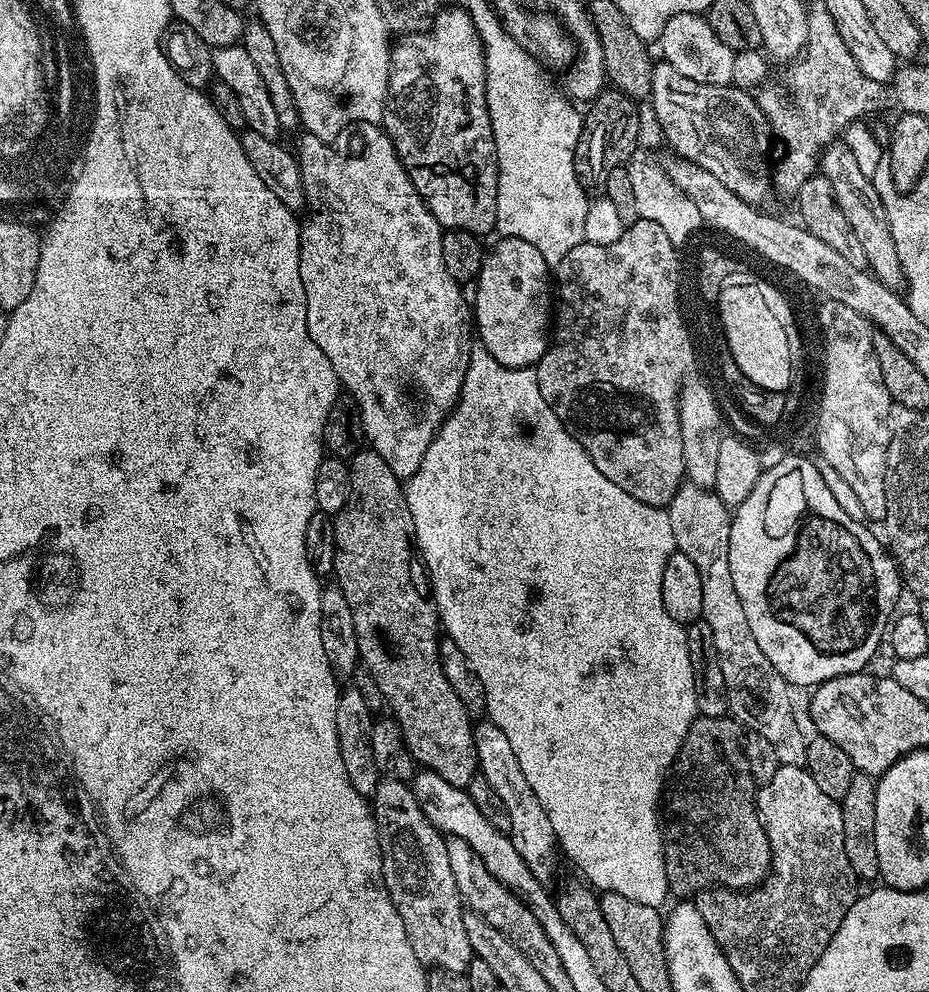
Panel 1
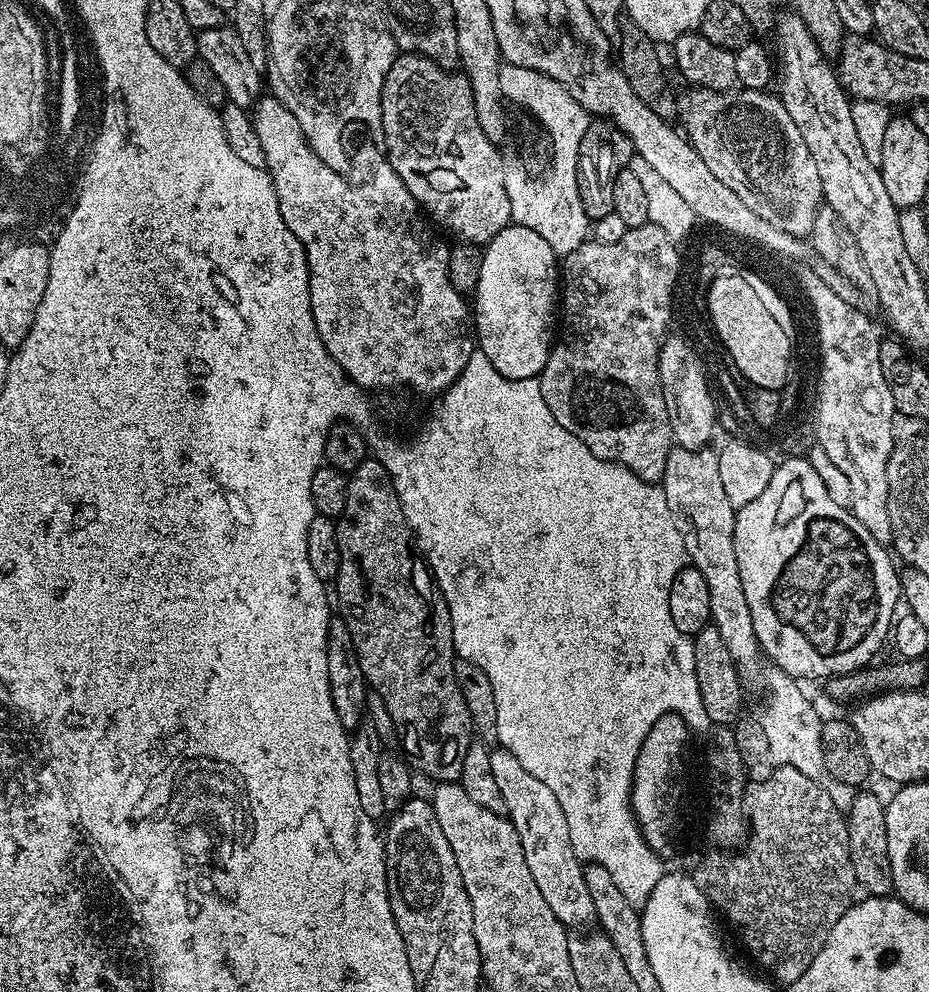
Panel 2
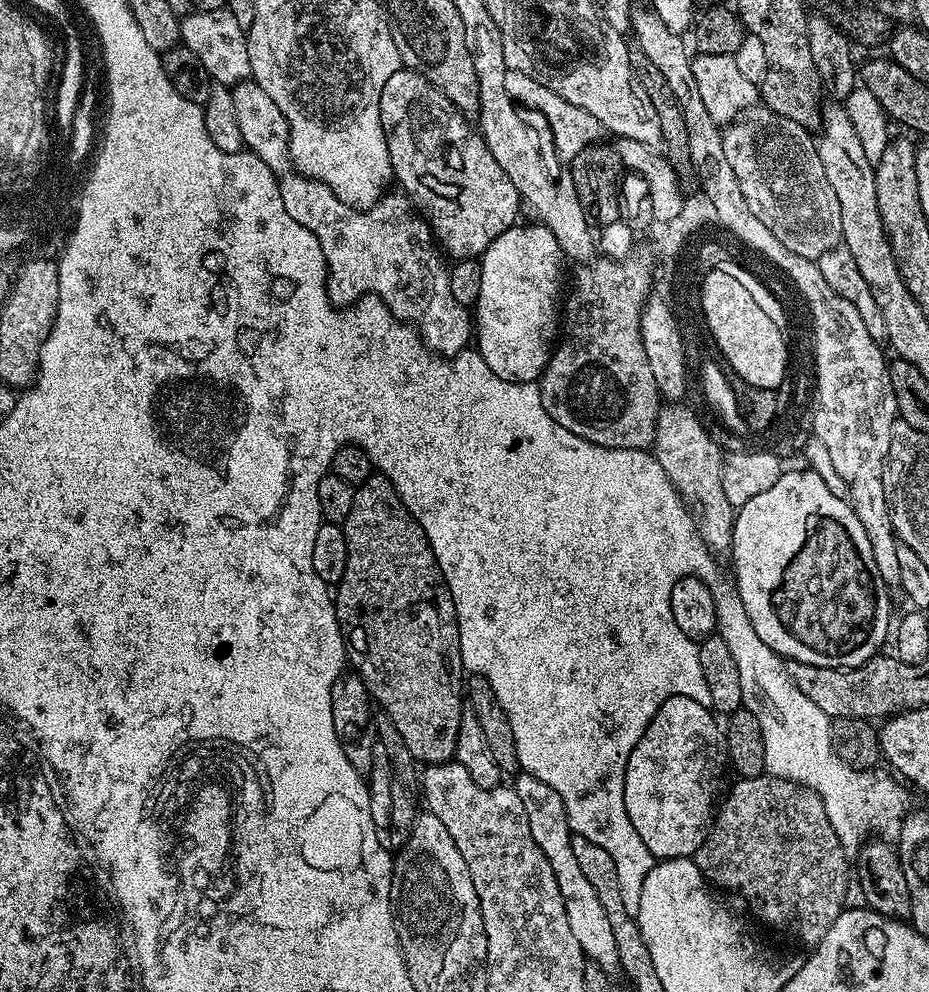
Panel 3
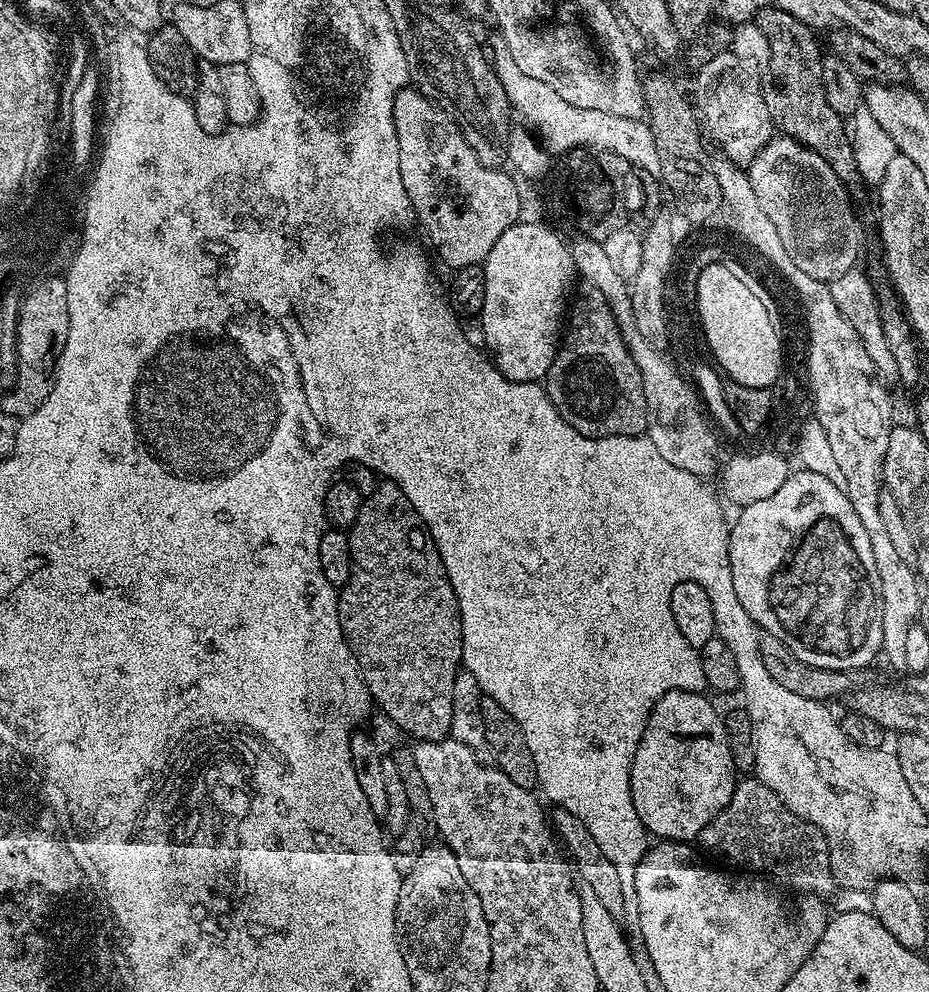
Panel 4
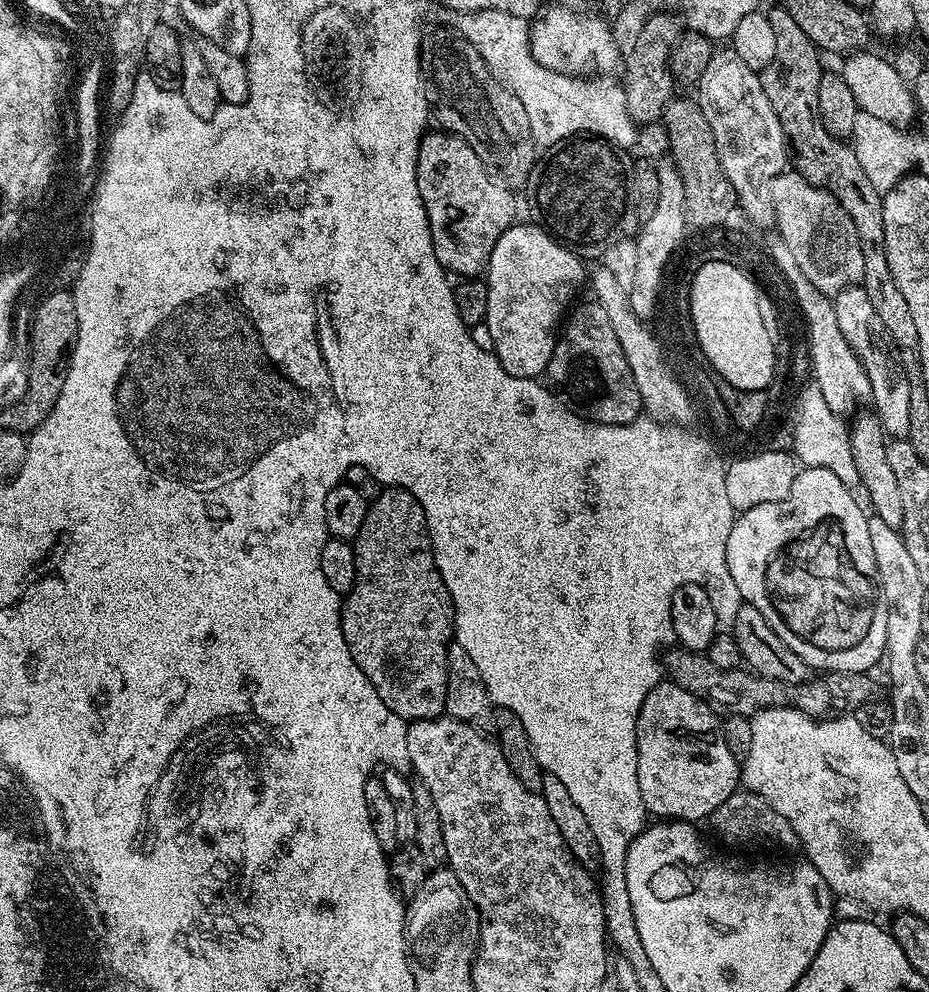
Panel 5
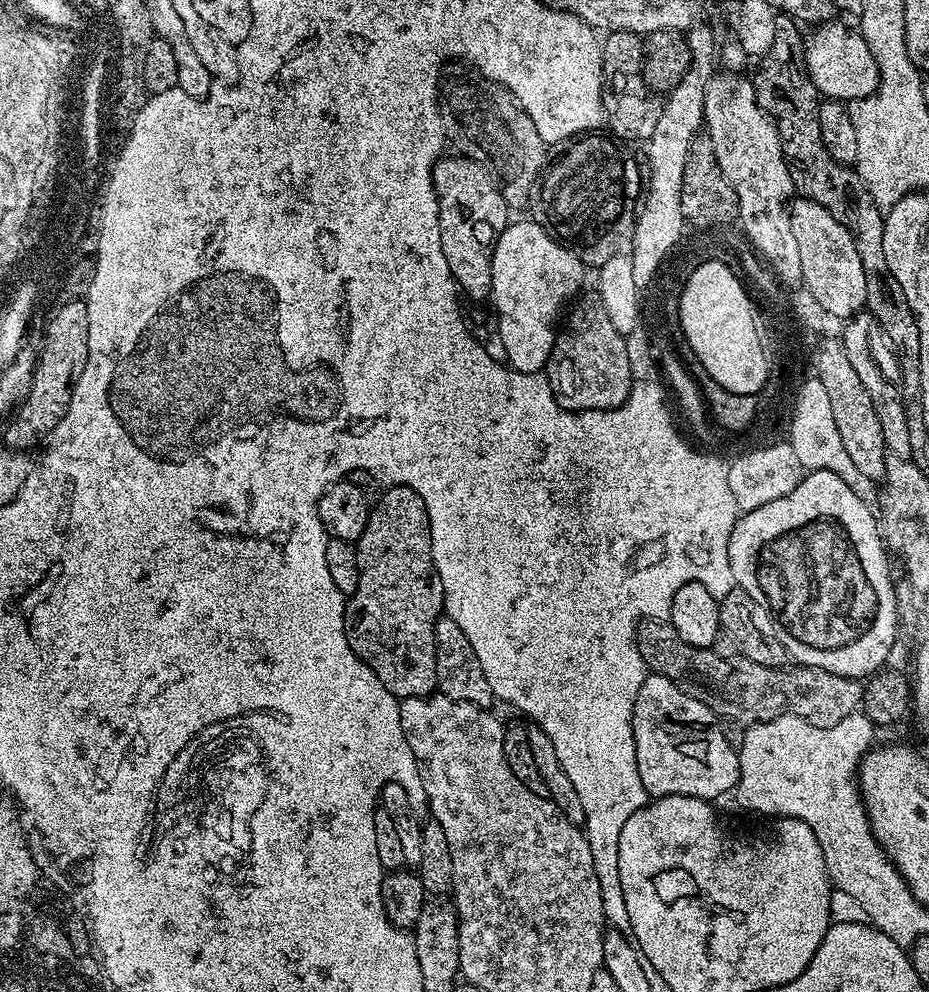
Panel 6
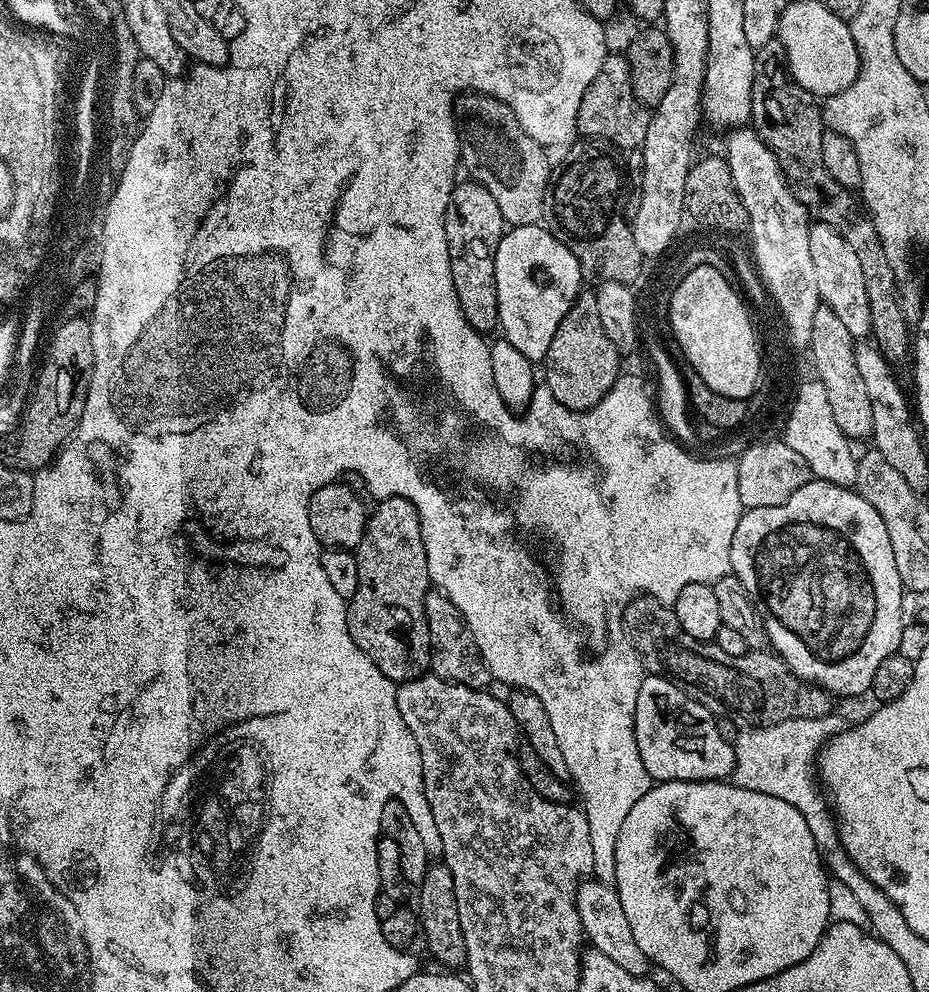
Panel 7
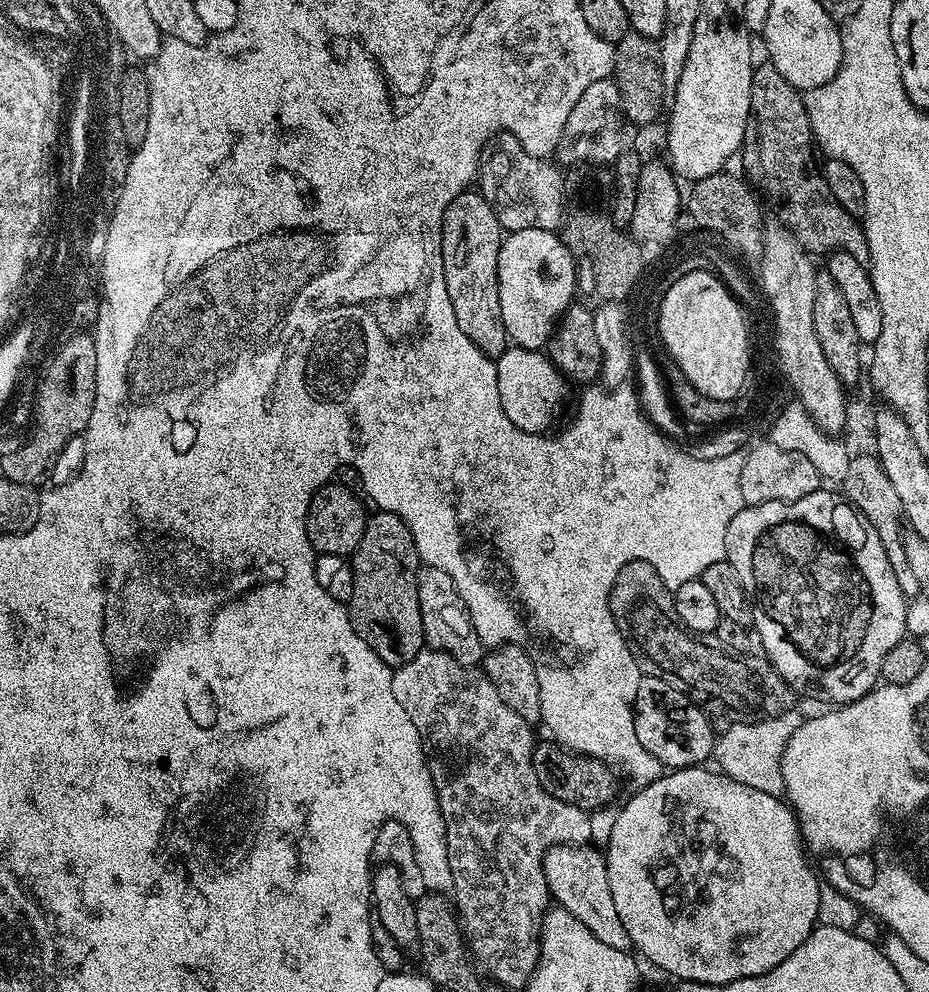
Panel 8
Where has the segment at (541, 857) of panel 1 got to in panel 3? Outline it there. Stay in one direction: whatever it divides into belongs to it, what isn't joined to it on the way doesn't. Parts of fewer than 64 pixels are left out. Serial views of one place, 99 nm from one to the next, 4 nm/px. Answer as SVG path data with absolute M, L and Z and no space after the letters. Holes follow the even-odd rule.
M527 774L517 775L516 778L514 787L518 798L522 800L522 810L526 810L526 822L530 822L530 834L538 844L538 850L542 850L546 862L550 864L550 870L554 872L554 882L558 882L558 890L566 908L566 922L570 922L574 939L578 941L578 946L582 946L585 957L595 967L609 974L619 973L620 963L614 933L610 921L606 919L606 909L598 899L598 893L591 888L586 874L582 874L582 869L578 867L572 845L574 833L568 824L566 806L558 790L550 790L546 782L538 782L538 778Z

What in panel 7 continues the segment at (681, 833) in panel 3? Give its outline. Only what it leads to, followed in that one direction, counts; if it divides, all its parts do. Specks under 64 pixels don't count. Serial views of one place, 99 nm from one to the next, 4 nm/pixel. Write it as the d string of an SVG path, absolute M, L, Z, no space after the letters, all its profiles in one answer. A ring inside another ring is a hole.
M645 675L634 706L634 734L642 766L653 781L727 781L736 765L736 750L722 738L716 717L706 706L690 698L673 680Z

